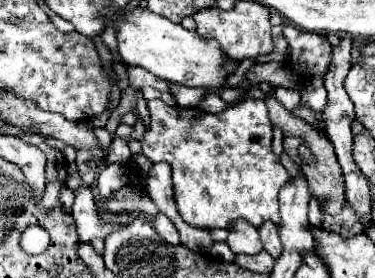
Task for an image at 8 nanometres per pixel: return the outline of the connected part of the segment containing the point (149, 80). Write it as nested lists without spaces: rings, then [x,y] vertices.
[[[127,66],[127,78],[129,78],[129,86],[135,88],[135,90],[141,90],[145,86],[153,86],[153,88],[157,88],[161,92],[169,90],[167,80],[155,78],[155,74],[151,74],[149,70],[143,70],[139,66]]]

